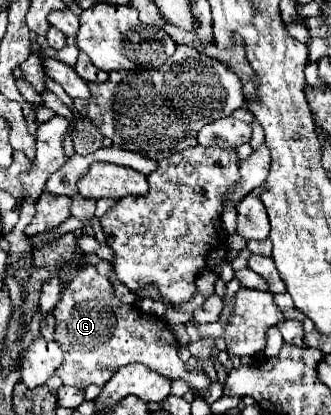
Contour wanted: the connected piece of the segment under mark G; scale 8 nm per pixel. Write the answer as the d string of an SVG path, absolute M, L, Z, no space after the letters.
M85 265L77 275L65 285L61 299L53 311L55 315L55 341L61 347L71 347L65 353L57 375L65 385L87 389L91 383L103 387L119 367L129 363L143 363L161 377L183 379L191 385L197 385L197 391L203 393L209 387L207 375L187 373L185 363L177 353L177 341L173 335L165 335L165 321L157 321L149 313L139 311L133 305L125 305L115 297L113 285L107 277L99 275L95 265Z

